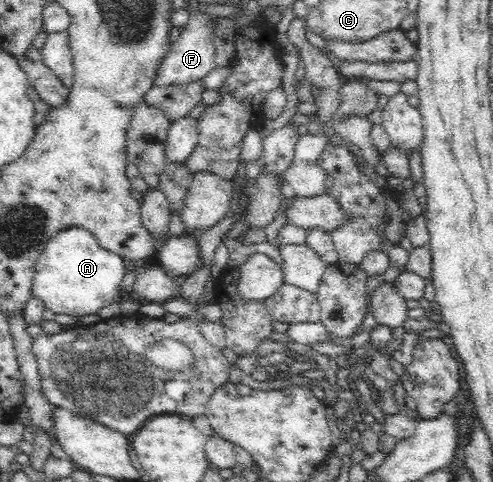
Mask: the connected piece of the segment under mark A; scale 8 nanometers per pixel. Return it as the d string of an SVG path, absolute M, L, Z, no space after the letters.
M81 226L68 227L54 235L37 256L35 276L32 281L32 296L41 299L45 308L57 315L77 317L93 315L119 300L119 285L127 273L123 257L99 246L94 235Z

